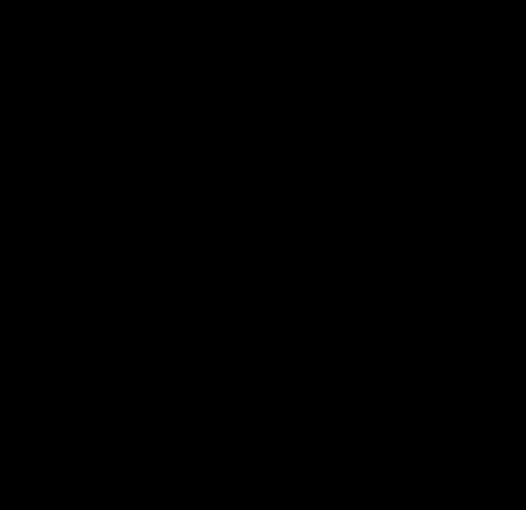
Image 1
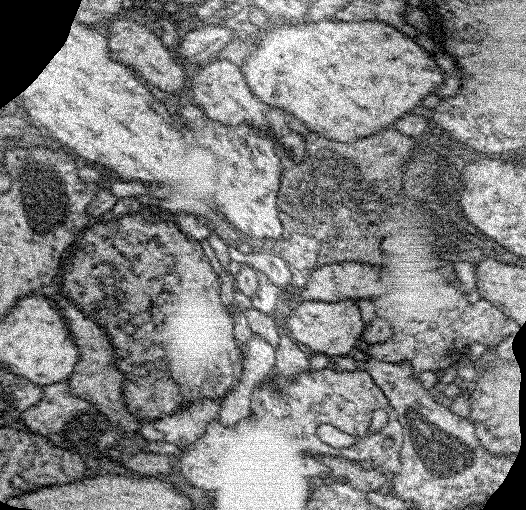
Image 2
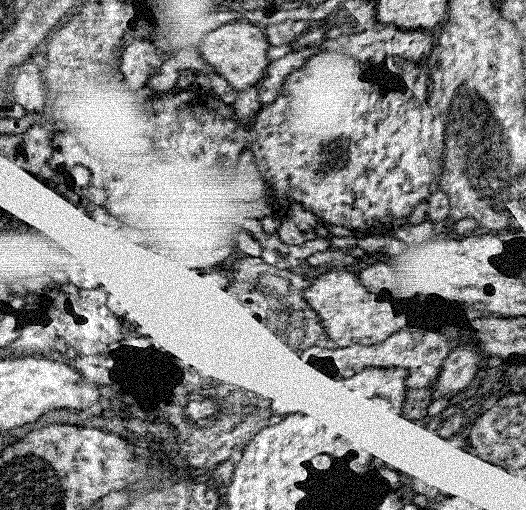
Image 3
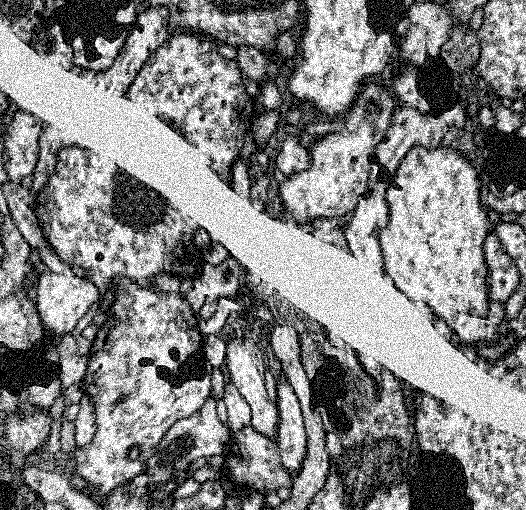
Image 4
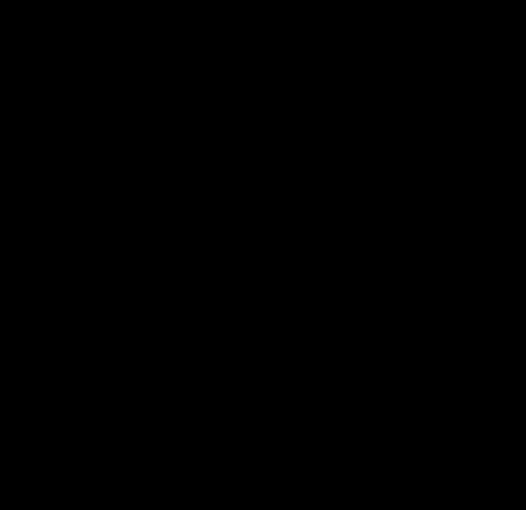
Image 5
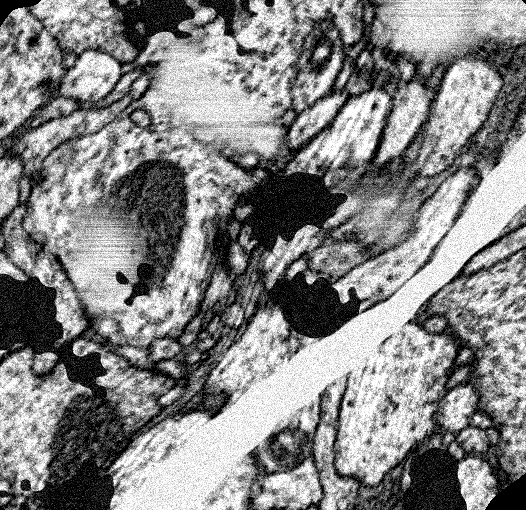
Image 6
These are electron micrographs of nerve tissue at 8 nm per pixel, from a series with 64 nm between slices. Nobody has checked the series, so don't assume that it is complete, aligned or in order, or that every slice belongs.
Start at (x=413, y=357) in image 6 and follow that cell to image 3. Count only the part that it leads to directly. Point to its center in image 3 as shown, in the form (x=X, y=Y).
(x=291, y=466)

